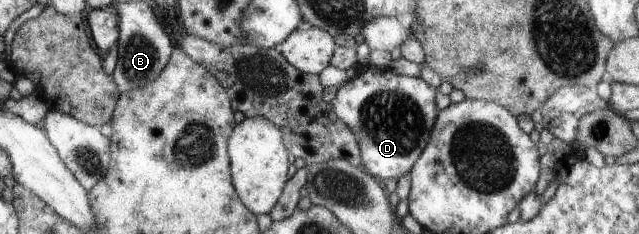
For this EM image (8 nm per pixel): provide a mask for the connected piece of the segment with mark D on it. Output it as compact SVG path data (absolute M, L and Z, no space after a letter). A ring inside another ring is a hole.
M389 67L362 68L359 75L348 79L338 87L332 101L336 116L356 135L360 144L360 156L363 160L361 168L371 174L379 182L395 180L396 182L413 170L420 155L428 147L432 130L435 128L437 106L435 106L435 90L427 86L420 77L409 77L395 74Z

